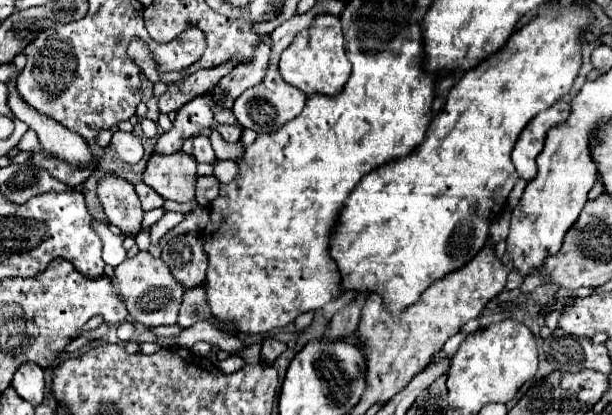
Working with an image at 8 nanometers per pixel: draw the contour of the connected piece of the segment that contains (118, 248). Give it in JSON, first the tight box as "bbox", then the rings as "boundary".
{"bbox":[94,221,126,267],"boundary":[[[94,221],[94,227],[104,241],[104,263],[110,267],[118,267],[126,259],[126,249],[122,249],[124,235],[110,233],[110,229],[98,221]]]}

